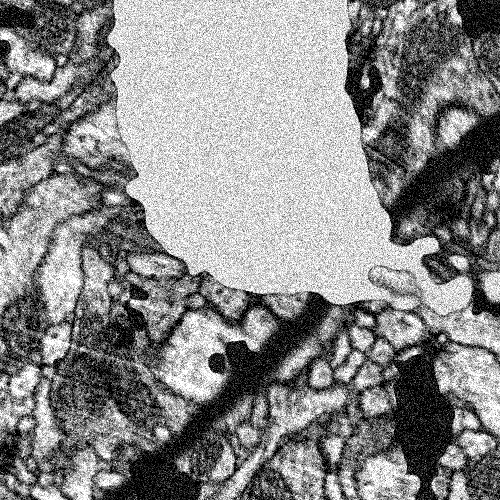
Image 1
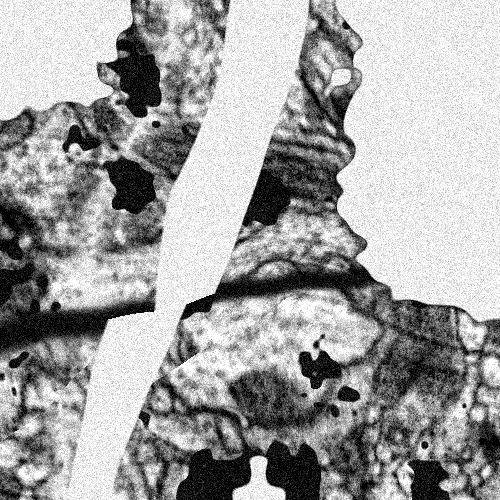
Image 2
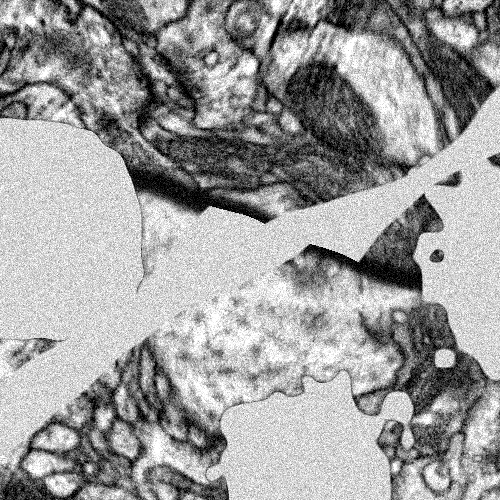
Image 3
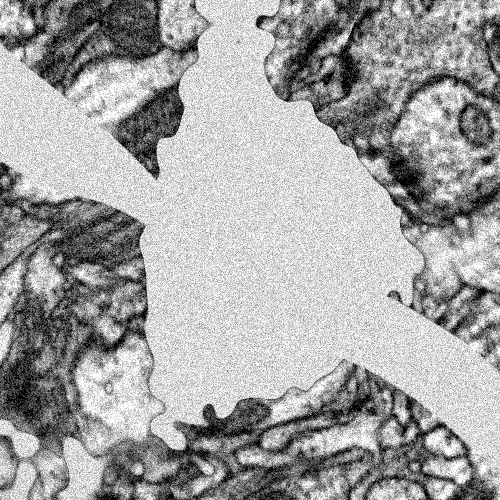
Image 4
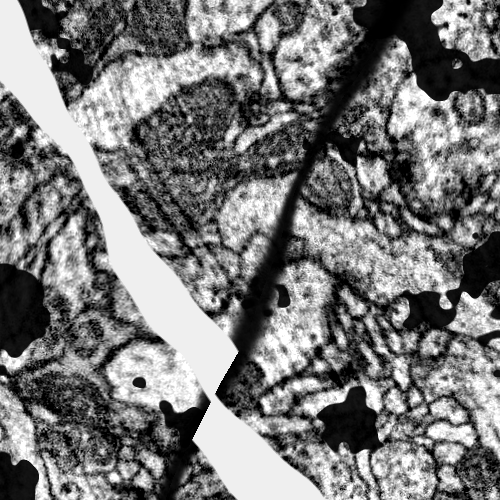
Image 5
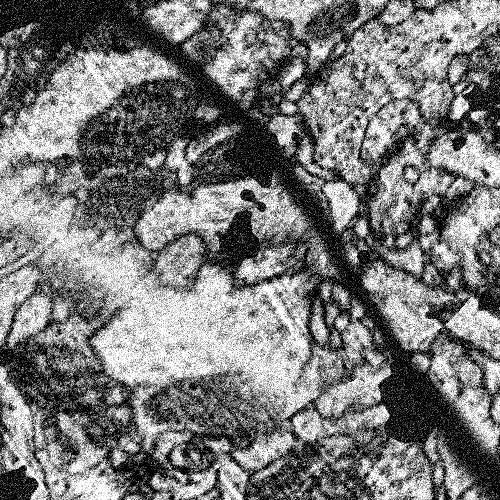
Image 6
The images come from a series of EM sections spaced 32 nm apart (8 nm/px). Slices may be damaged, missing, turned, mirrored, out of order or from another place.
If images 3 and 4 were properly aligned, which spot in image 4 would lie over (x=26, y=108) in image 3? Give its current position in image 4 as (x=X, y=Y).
(x=462, y=113)

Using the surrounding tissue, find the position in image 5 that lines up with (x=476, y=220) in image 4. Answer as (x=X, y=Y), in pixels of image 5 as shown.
(x=460, y=222)

